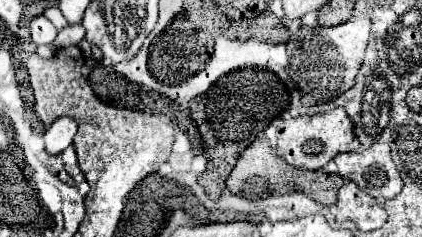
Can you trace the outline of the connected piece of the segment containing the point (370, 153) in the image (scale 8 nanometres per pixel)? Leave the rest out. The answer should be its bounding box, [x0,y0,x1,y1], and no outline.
[335,143,403,199]

